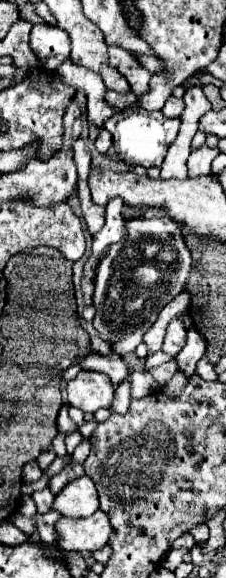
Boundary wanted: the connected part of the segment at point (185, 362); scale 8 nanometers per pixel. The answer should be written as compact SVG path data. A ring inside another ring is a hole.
M189 328L187 330L187 344L185 348L177 354L177 364L179 364L179 370L185 372L187 376L195 374L195 364L201 360L201 356L205 354L205 338L195 330L195 328Z

